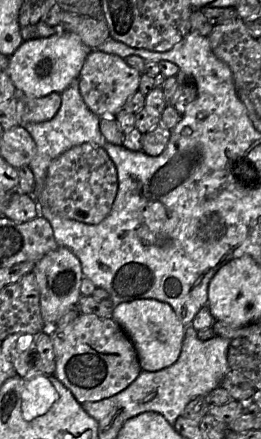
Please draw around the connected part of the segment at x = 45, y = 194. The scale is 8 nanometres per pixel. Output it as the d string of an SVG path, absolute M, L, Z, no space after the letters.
M83 143L64 152L52 162L38 201L60 217L96 225L110 214L118 186L116 166L104 148Z

